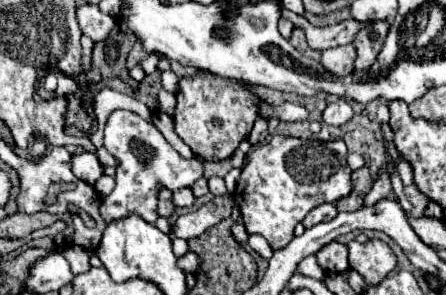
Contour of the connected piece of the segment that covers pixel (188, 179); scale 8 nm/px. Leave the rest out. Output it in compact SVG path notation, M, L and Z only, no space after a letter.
M114 111L110 115L104 131L104 147L120 161L120 165L116 167L116 187L108 197L102 199L100 205L100 215L106 223L128 217L132 213L148 223L156 223L156 203L160 187L168 187L170 191L192 187L194 181L204 173L200 159L180 157L180 153L162 137L162 133L152 123L144 121L132 111Z

